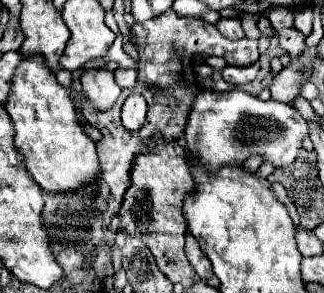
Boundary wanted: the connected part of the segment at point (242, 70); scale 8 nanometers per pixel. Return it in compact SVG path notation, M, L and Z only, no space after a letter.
M258 63L254 65L248 65L248 67L234 67L234 65L226 65L220 73L224 77L224 81L232 83L232 85L242 85L242 83L250 83L256 73L258 73Z

